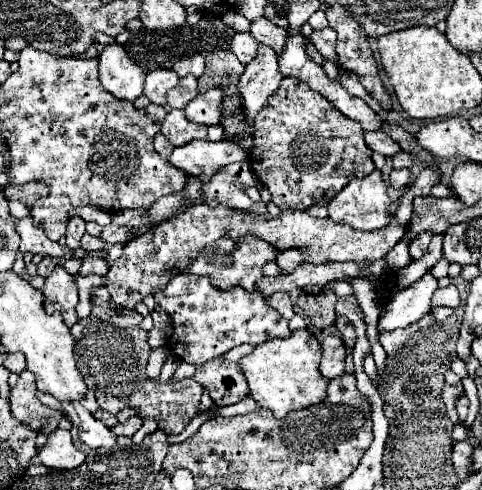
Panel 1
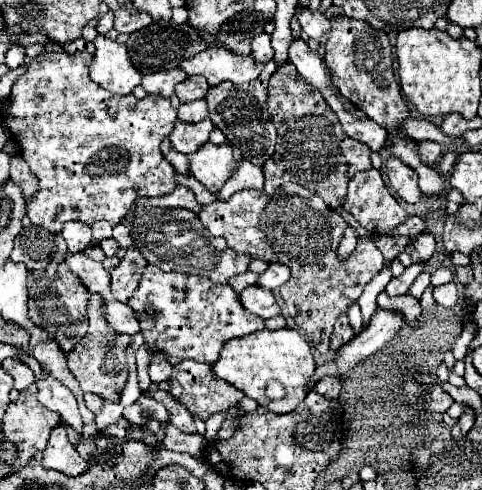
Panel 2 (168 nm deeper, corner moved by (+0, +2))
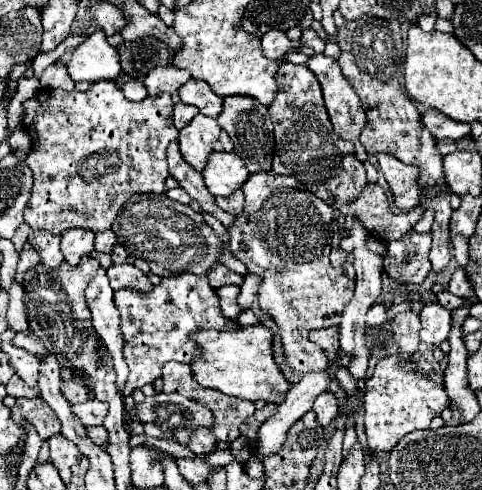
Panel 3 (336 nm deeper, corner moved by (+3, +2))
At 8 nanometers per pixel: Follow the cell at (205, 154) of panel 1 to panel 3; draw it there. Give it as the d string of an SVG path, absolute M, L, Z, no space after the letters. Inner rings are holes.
M212 152L202 178L212 196L228 196L248 178L244 160L236 152Z

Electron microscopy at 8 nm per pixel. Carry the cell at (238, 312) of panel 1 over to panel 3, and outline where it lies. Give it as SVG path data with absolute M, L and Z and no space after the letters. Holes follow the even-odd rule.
M180 274L172 278L162 278L150 292L142 292L136 288L120 288L114 294L114 302L120 308L122 316L122 334L124 334L124 358L128 362L130 374L124 386L124 396L132 394L136 388L144 384L152 384L162 366L170 360L192 364L196 358L202 358L200 348L192 342L190 334L200 332L204 328L216 330L240 330L242 326L220 314L220 302L216 298L216 290L210 286L206 276L198 274Z

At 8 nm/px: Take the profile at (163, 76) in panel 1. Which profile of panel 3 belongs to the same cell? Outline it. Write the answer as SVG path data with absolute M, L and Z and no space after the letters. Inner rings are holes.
M170 64L170 66L152 68L144 78L144 86L150 96L158 96L162 92L176 92L188 80L190 80L188 70L180 70Z

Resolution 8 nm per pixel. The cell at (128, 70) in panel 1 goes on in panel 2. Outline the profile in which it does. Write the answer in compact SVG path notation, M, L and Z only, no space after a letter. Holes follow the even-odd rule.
M107 36L95 38L95 54L89 66L91 80L105 90L117 94L131 94L137 84L141 84L139 70L133 68L125 44L109 40Z

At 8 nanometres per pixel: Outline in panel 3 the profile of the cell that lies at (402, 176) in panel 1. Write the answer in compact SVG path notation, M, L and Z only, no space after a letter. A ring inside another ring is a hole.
M386 154L378 156L378 166L394 194L394 202L402 210L412 210L418 206L420 200L420 186L418 186L418 168L406 166L396 158Z

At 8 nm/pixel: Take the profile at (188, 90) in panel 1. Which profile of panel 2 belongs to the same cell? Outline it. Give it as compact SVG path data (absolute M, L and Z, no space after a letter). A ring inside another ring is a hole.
M189 76L187 80L183 80L177 88L175 94L179 96L181 102L191 102L191 100L199 100L205 98L209 90L209 84L203 76Z

